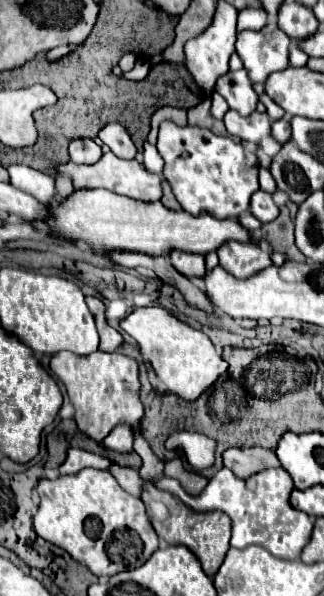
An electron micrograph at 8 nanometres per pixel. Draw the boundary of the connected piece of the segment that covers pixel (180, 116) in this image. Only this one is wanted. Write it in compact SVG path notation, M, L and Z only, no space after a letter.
M159 108L155 114L153 114L153 120L151 120L151 132L147 136L149 142L155 142L157 138L157 130L159 130L159 124L163 120L171 120L179 126L187 126L187 110L179 110L179 108Z

